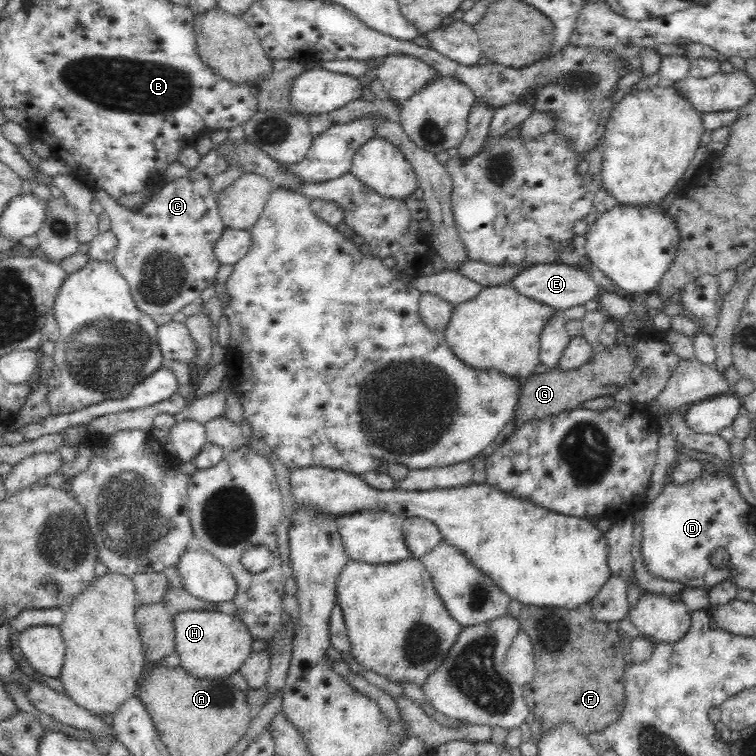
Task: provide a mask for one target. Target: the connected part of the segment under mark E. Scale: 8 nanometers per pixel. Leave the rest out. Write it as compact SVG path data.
M560 262L528 265L514 274L508 283L514 290L531 298L534 302L545 304L556 311L565 311L572 306L583 305L588 300L596 299L603 290L592 281L588 273Z

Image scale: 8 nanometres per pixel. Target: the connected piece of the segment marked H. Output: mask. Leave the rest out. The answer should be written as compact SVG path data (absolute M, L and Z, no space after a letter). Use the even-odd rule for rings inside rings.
M214 608L184 610L173 616L174 648L186 672L198 678L228 677L252 654L252 635L235 614L224 614Z

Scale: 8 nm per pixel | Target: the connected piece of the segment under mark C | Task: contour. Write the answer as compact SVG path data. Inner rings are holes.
M215 147L210 148L208 152L202 154L199 160L199 163L194 168L189 168L187 170L187 174L185 176L176 178L171 182L162 181L159 184L159 187L152 192L151 200L147 204L144 205L142 209L137 210L128 210L120 203L117 203L113 198L110 198L108 194L103 192L103 190L98 190L94 194L94 198L98 198L101 200L101 204L104 208L104 213L110 219L110 229L116 235L117 243L115 248L115 253L113 254L112 263L117 268L118 274L121 274L128 283L130 294L133 300L133 303L136 305L136 308L142 313L147 314L148 316L160 316L160 314L166 314L166 316L173 316L176 312L180 312L184 306L190 304L191 302L196 301L200 298L200 292L205 288L208 288L211 284L214 284L214 280L216 280L217 275L216 271L220 265L218 259L215 257L213 246L216 240L218 240L219 234L221 230L226 226L222 222L217 202L215 201L215 194L212 191L212 187L210 187L212 177L218 174L218 170L216 169L216 164L218 164L218 158L220 158L220 153L218 153L218 149Z

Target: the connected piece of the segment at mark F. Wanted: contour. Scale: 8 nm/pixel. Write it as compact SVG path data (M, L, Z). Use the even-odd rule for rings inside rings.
M583 602L580 606L574 607L572 610L564 610L557 606L543 606L542 608L534 605L523 605L522 612L519 617L521 629L530 637L533 651L536 674L534 678L522 686L523 699L526 701L529 710L534 714L536 720L536 727L542 731L551 729L556 723L570 723L578 729L580 734L585 737L594 731L604 730L606 725L613 723L619 717L619 710L623 707L623 678L625 666L627 663L624 661L624 654L626 653L625 641L618 635L618 631L608 628L607 623L597 620L594 617L594 612L591 609L589 602Z

